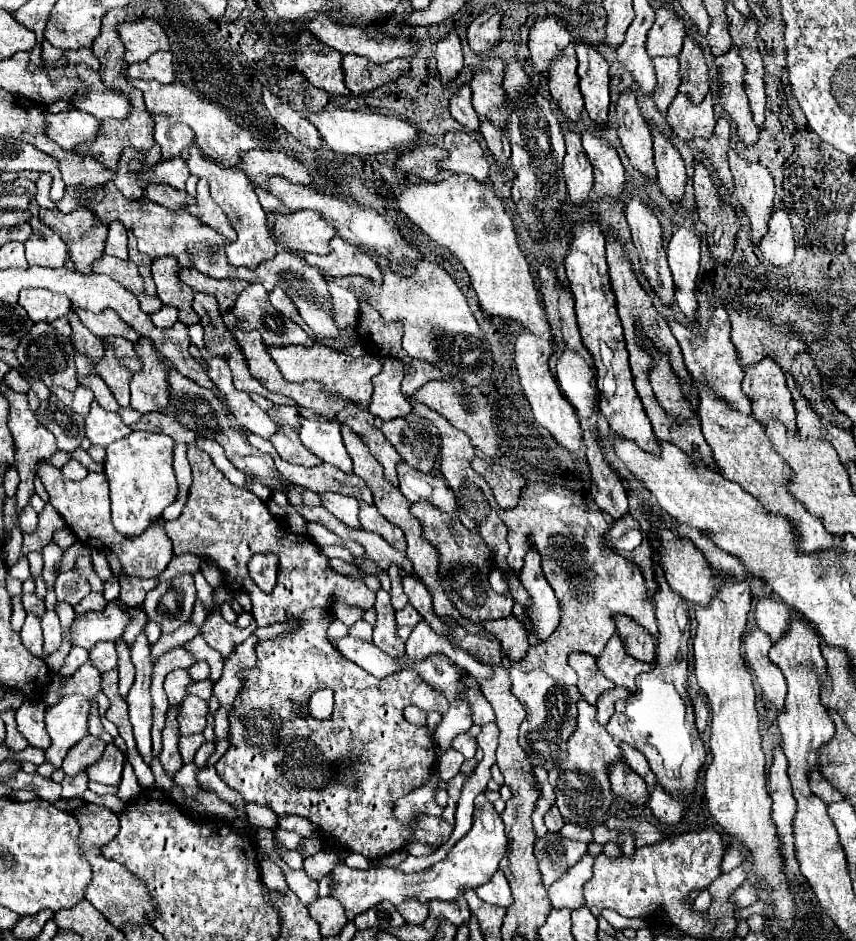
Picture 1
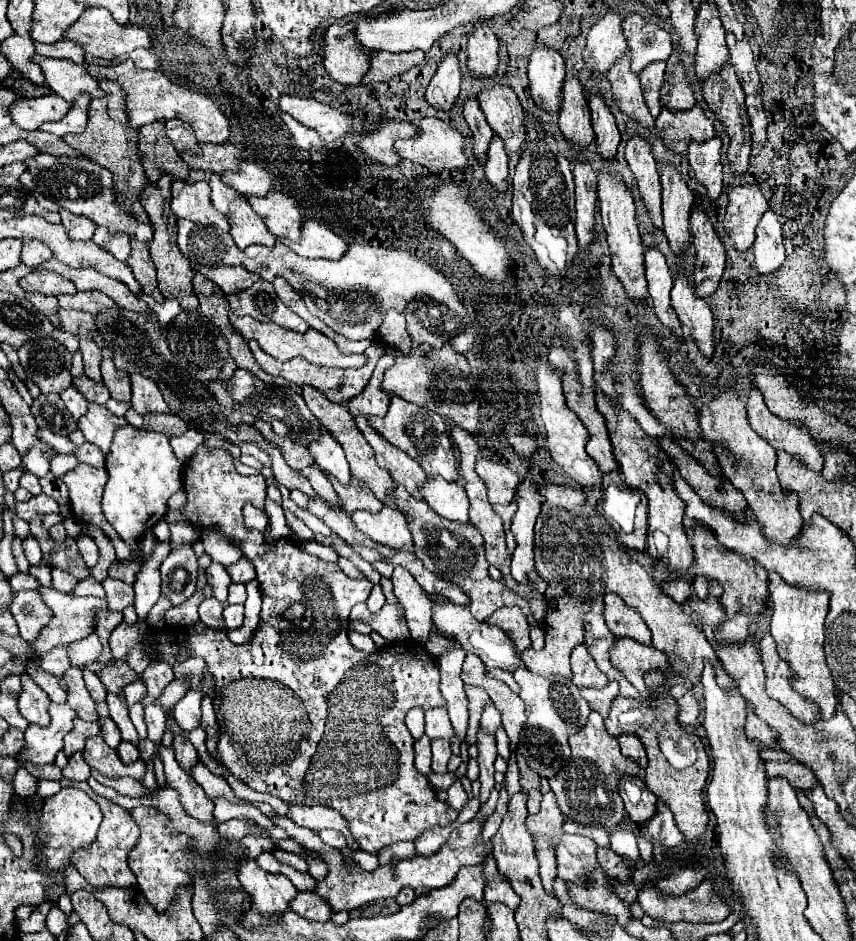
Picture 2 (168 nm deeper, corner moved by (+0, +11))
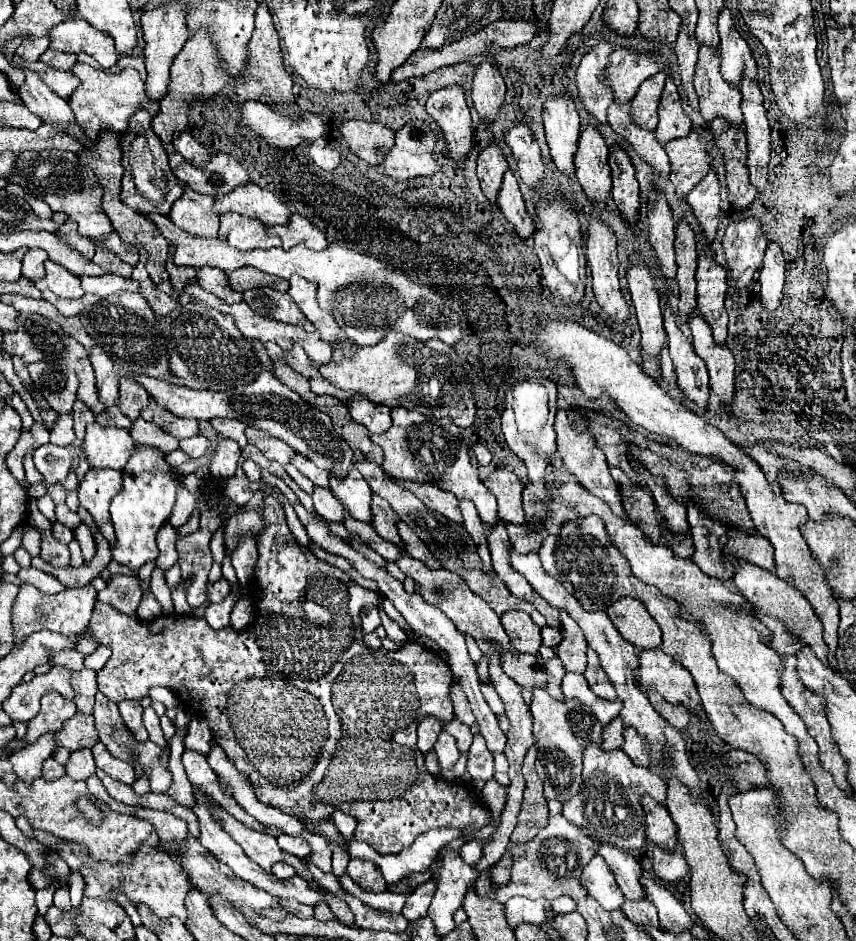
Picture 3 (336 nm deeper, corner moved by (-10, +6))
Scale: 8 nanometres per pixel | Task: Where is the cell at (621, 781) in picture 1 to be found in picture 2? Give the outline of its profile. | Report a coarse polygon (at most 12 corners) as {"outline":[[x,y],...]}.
{"outline":[[623,777],[619,794],[629,819],[645,825],[657,797],[639,777]]}

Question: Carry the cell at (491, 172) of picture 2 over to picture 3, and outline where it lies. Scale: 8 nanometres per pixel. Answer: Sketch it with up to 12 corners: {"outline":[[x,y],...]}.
{"outline":[[513,170],[505,172],[497,202],[521,238],[533,234],[535,224]]}

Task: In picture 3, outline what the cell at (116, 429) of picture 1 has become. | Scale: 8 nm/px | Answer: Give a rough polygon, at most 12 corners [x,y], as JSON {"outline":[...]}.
{"outline":[[93,422],[83,450],[91,468],[123,470],[135,450],[125,428]]}

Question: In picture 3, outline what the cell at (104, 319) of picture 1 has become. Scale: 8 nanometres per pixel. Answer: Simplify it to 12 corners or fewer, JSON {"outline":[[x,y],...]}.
{"outline":[[45,290],[49,300],[61,314],[79,316],[85,310],[85,300],[63,300]]}

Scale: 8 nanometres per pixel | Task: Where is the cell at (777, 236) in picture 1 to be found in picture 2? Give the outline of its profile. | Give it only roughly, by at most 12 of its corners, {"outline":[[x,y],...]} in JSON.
{"outline":[[771,209],[757,225],[753,255],[761,275],[785,261],[781,223]]}

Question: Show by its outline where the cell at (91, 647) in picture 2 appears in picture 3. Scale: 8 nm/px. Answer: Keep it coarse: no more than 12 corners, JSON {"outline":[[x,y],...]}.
{"outline":[[77,650],[55,654],[53,664],[83,670],[85,654]]}

